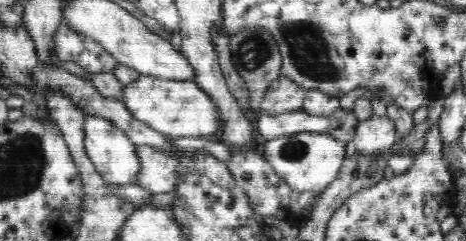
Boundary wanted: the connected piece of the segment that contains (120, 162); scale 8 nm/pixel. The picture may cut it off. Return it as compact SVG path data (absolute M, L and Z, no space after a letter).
M87 112L83 131L85 131L85 138L83 138L85 151L107 184L124 186L137 181L137 176L141 171L141 162L136 155L133 141L123 130L117 128L110 120Z

